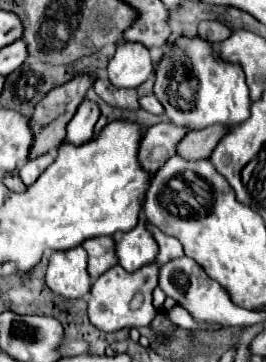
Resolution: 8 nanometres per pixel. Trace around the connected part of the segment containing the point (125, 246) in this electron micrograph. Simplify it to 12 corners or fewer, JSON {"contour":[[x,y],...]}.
{"contour":[[139,222],[115,234],[117,264],[135,272],[157,260],[159,248]]}

